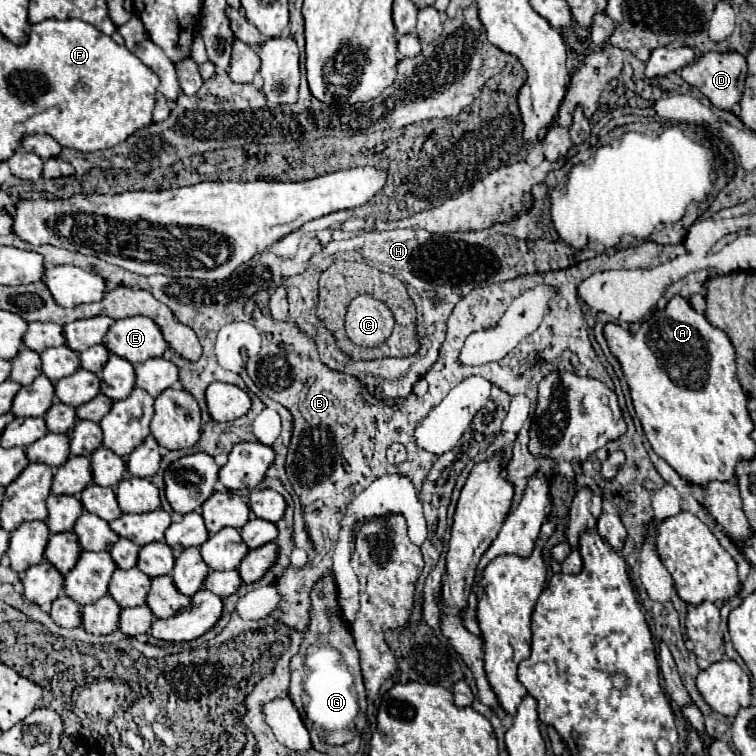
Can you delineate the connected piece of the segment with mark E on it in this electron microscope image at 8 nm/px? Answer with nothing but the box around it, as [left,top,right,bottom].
[103,316,167,364]

